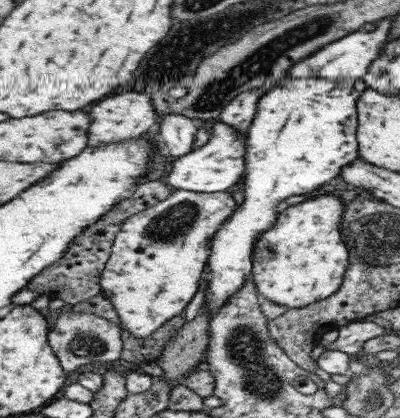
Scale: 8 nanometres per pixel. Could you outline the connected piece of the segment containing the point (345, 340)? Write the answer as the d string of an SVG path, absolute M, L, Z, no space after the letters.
M352 321L338 329L338 338L325 351L341 351L352 354L361 350L362 344L373 337L384 334L384 328L365 321Z

